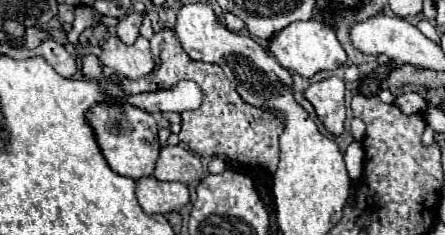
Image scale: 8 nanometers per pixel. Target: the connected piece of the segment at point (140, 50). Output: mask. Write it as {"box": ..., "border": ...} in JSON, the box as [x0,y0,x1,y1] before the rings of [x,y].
{"box":[102,36,154,80],"border":[[[116,36],[108,38],[102,46],[102,64],[114,70],[116,74],[122,74],[130,80],[138,80],[152,72],[154,58],[150,54],[150,42],[142,36],[138,36],[136,44],[126,46]]]}

